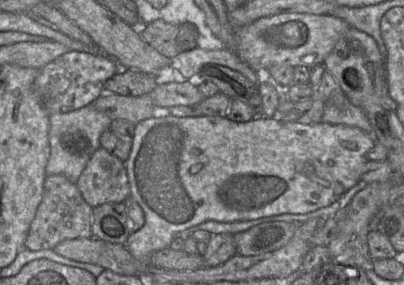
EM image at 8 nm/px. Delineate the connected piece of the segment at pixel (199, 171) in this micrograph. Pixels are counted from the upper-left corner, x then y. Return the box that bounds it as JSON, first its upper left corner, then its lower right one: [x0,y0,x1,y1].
[125,110,374,264]

